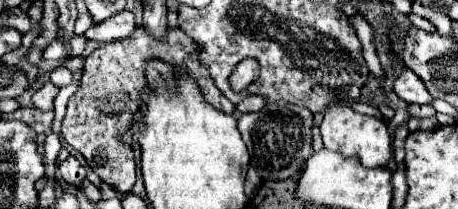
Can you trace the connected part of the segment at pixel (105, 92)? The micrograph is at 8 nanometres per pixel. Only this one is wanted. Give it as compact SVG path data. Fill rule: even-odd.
M142 27L136 29L128 41L108 43L86 57L84 71L80 77L80 89L70 97L68 109L62 121L62 137L68 145L72 145L78 153L82 153L88 165L96 171L96 175L112 185L120 193L130 193L136 183L136 161L134 161L134 147L122 143L118 137L132 127L132 117L144 103L144 95L148 89L146 83L146 61L150 57L186 57L186 69L190 71L192 79L198 83L206 101L218 111L228 115L234 113L234 105L222 95L222 91L214 85L210 73L190 57L196 57L198 47L190 41L182 31L170 29L166 41L156 41L148 35Z

